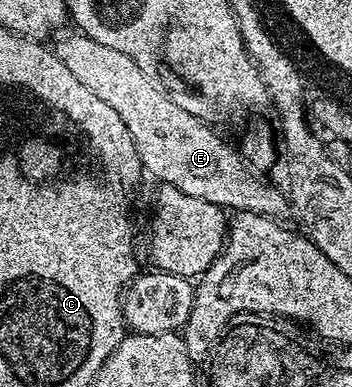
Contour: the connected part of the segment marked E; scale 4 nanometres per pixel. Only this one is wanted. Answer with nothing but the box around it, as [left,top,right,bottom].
[52,35,291,218]

